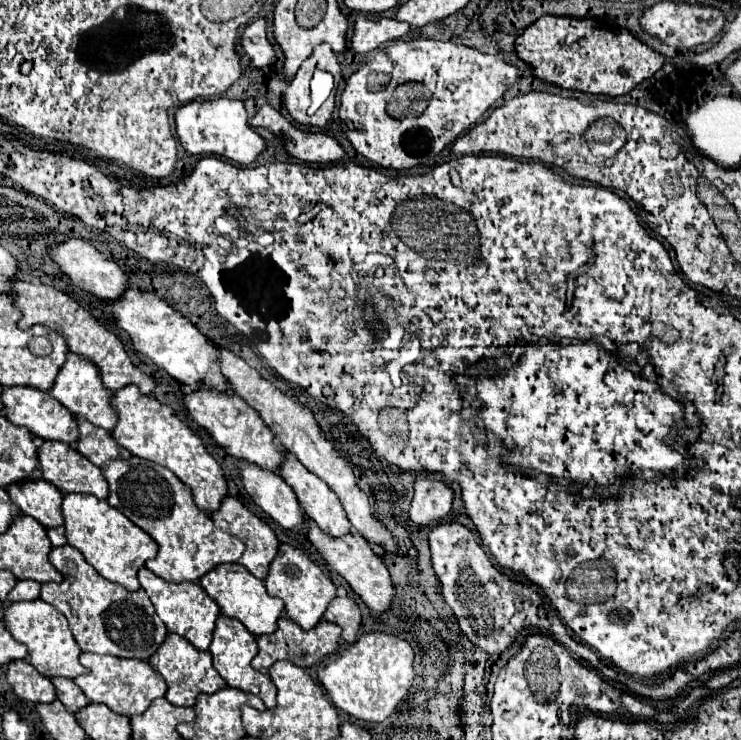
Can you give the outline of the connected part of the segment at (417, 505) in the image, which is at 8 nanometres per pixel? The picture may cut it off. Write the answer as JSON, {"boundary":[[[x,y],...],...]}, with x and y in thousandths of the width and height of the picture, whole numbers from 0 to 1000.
{"boundary":[[[586,643],[564,646],[559,654],[559,673],[553,684],[553,703],[572,714],[599,703],[610,686],[610,662]]]}

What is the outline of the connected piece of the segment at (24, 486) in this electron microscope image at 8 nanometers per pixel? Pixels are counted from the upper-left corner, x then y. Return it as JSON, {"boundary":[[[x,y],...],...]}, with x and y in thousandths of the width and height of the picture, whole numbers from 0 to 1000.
{"boundary":[[[38,649],[8,657],[13,676],[27,686],[30,695],[49,700],[59,714],[84,708],[81,681],[84,668],[62,649]]]}

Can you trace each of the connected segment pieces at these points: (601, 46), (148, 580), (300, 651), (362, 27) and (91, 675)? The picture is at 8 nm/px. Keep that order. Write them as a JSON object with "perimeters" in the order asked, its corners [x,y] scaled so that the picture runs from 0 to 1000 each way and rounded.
{"perimeters":[[[[731,22],[696,54],[699,76],[721,89],[721,103],[767,122],[839,130],[896,86],[896,73],[872,62],[845,38],[821,38],[807,24]]],[[[192,768],[186,773],[186,784],[189,792],[197,797],[200,808],[205,811],[211,830],[219,835],[219,841],[224,843],[227,854],[238,854],[246,862],[251,862],[256,870],[262,870],[267,878],[281,878],[283,868],[286,868],[286,851],[289,851],[289,841],[297,830],[294,816],[273,797],[270,789],[265,786],[224,786],[219,781],[213,781],[211,776],[205,776],[200,768]]],[[[378,835],[375,838],[375,851],[367,857],[354,857],[345,862],[348,868],[348,884],[340,892],[340,900],[351,908],[359,908],[372,892],[391,892],[405,903],[416,903],[440,884],[448,884],[456,876],[459,868],[459,846],[432,838],[421,851],[408,851],[399,841],[391,835]]],[[[483,22],[478,32],[475,65],[480,70],[494,73],[505,65],[516,65],[518,59],[548,49],[551,43],[553,43],[553,35],[548,30],[537,30],[534,24],[499,27],[494,22]]],[[[111,881],[108,897],[119,903],[119,908],[103,916],[100,922],[121,943],[121,949],[138,949],[148,959],[162,962],[165,968],[189,965],[202,954],[205,946],[224,938],[221,916],[216,916],[216,911],[194,892],[184,892],[184,889],[170,892],[170,889],[157,889],[157,886],[135,886],[124,881]]]]}

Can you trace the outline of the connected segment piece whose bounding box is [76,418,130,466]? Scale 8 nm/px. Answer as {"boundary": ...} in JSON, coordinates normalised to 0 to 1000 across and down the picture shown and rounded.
{"boundary":[[[105,565],[103,570],[105,570],[105,584],[108,584],[103,595],[103,608],[113,614],[113,619],[119,619],[124,627],[140,630],[143,624],[154,619],[165,619],[165,622],[175,619],[175,611],[159,603],[146,581],[132,578],[113,565]]]}

